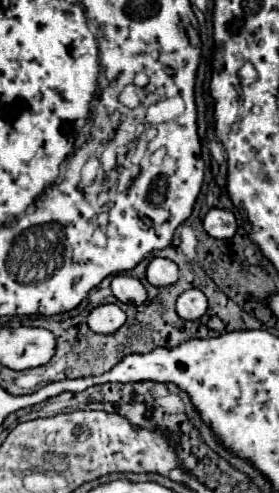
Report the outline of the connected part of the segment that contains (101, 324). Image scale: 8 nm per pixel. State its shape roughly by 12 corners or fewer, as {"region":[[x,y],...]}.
{"region":[[116,304],[94,308],[86,320],[92,332],[114,334],[126,322]]}

